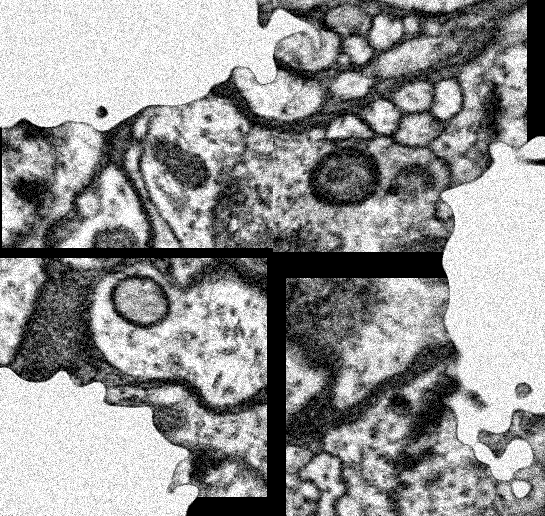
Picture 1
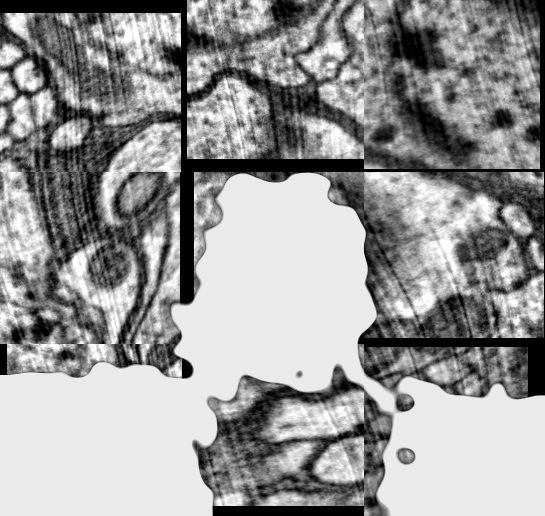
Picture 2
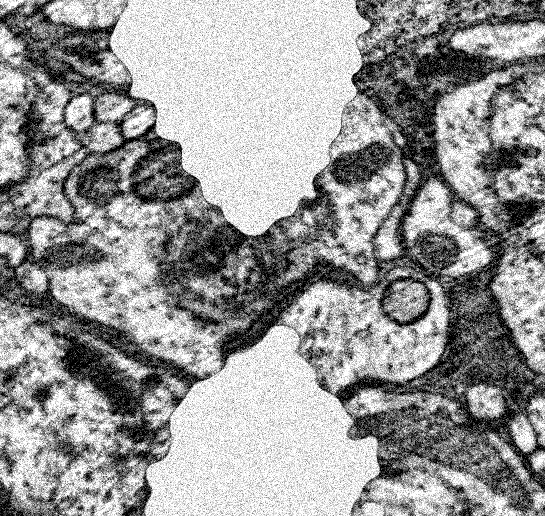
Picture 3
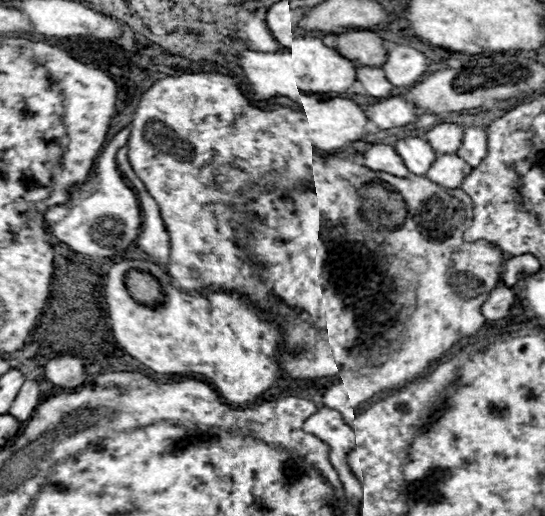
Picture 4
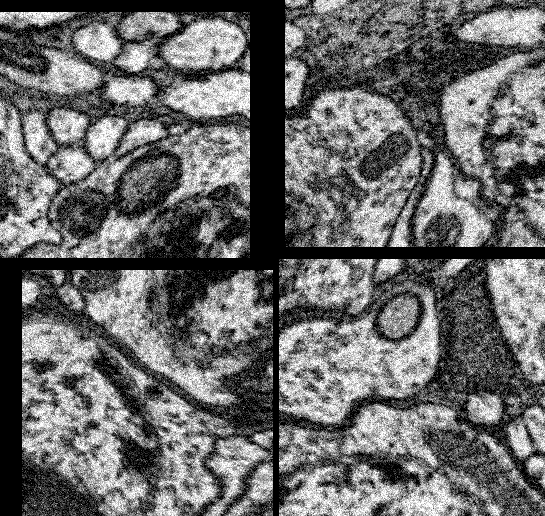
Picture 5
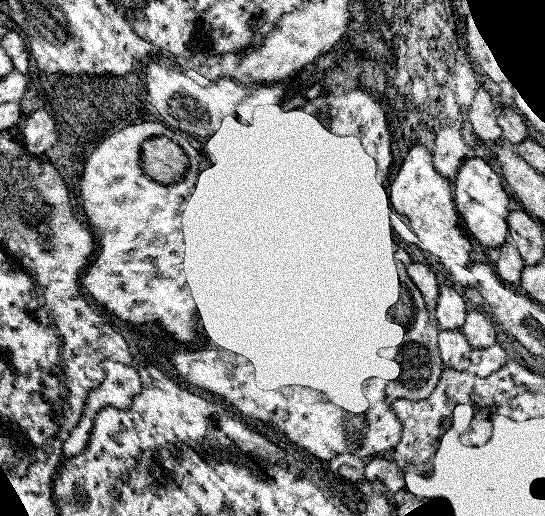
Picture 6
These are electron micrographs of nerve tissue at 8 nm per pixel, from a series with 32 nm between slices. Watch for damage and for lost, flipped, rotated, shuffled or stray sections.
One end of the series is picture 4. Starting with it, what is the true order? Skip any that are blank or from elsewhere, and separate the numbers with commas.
4, 2, 5, 6, 3, 1

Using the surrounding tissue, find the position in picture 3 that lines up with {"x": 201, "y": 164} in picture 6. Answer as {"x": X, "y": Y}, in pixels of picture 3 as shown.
{"x": 386, "y": 273}

